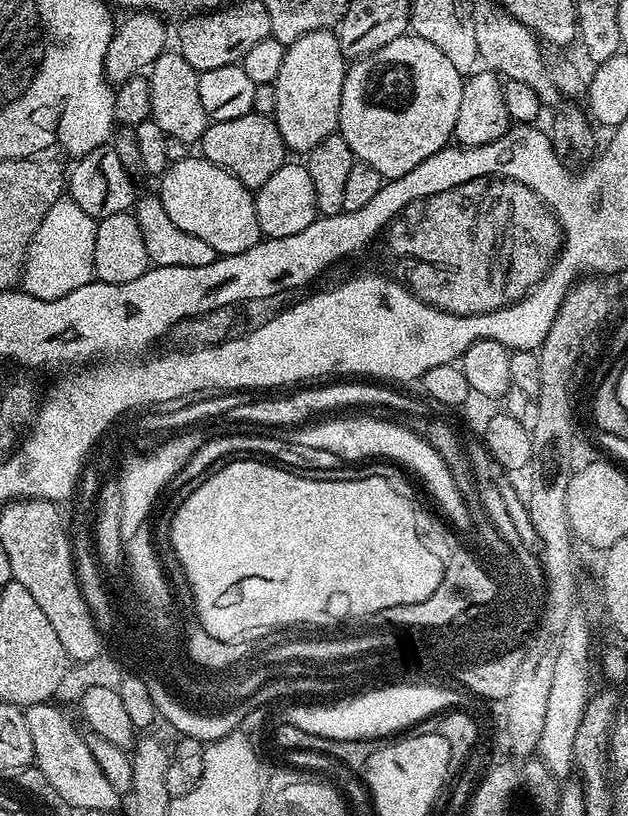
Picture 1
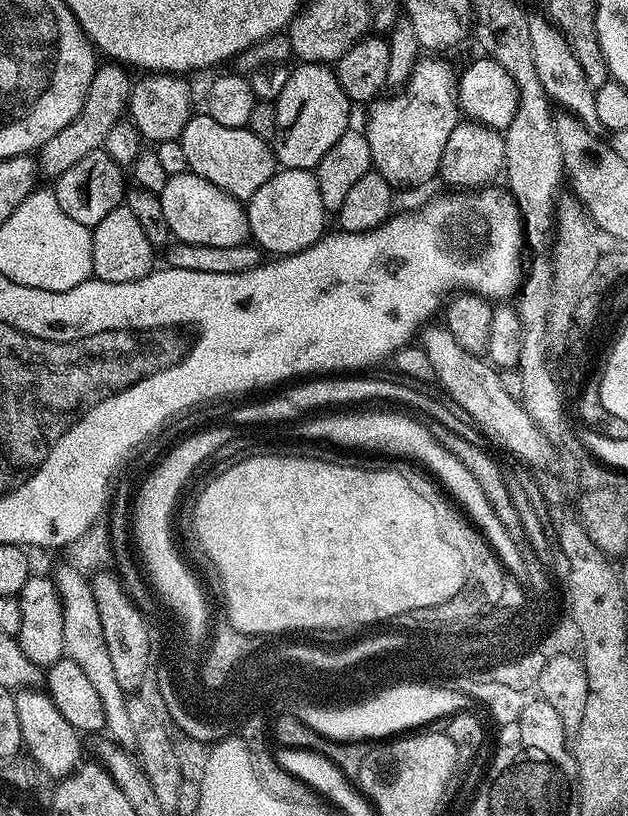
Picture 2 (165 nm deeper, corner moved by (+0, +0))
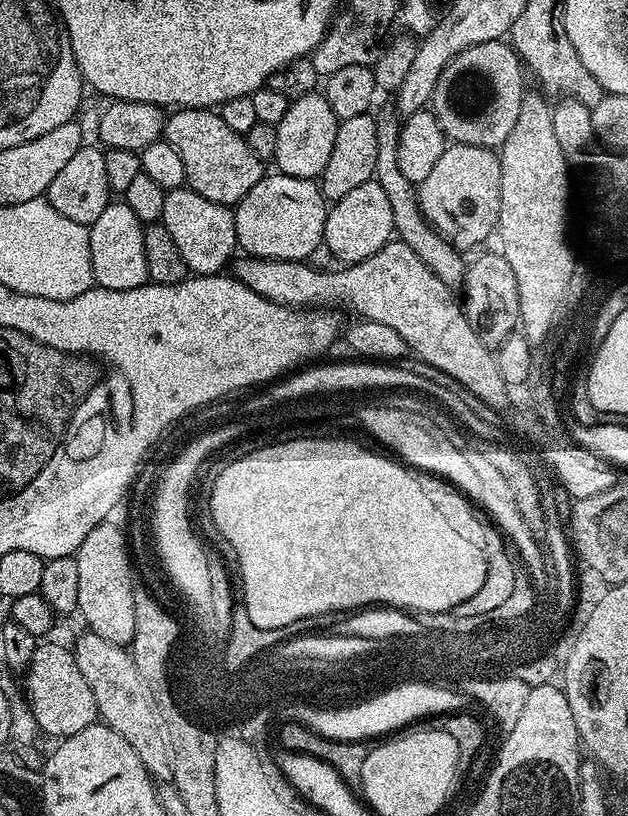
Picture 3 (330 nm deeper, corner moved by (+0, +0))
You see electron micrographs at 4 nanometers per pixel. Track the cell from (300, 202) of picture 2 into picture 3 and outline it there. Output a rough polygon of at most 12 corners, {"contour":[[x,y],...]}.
{"contour":[[265,174],[235,205],[237,245],[307,261],[329,205],[316,180]]}

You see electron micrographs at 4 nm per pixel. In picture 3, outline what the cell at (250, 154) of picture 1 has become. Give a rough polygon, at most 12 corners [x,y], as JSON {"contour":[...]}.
{"contour":[[177,108],[162,137],[185,185],[235,206],[265,161],[219,111]]}

